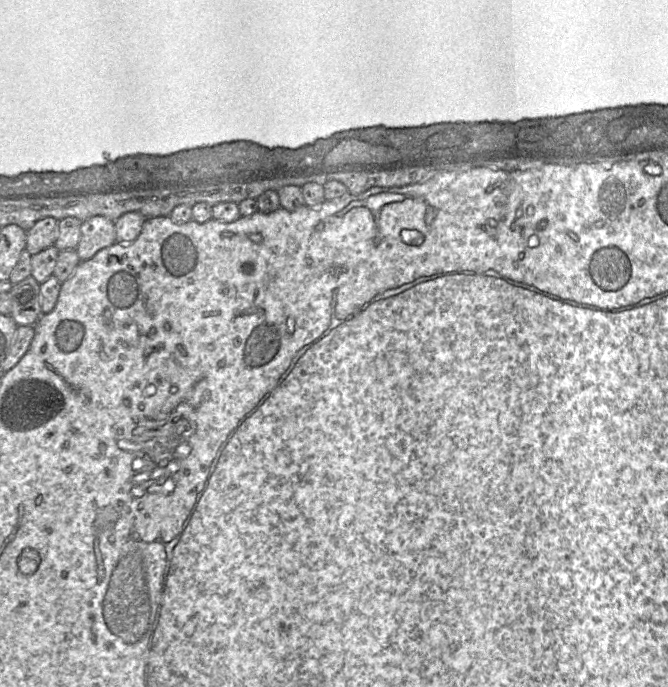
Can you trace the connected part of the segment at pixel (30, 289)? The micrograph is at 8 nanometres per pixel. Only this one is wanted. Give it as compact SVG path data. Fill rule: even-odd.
M30 275L12 288L11 317L17 326L34 325L41 317L40 284Z

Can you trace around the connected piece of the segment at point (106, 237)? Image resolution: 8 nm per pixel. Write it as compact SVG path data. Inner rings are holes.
M93 216L81 225L81 239L76 251L80 260L86 261L115 242L114 222L104 216Z

